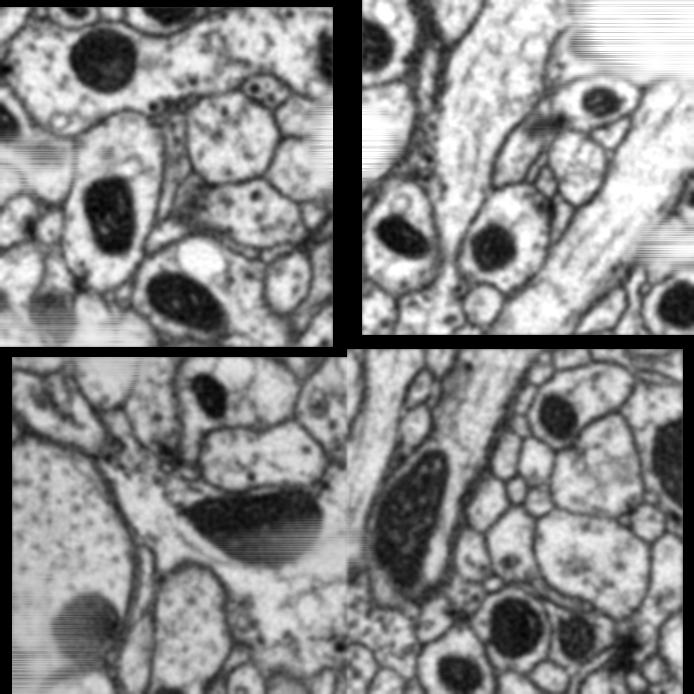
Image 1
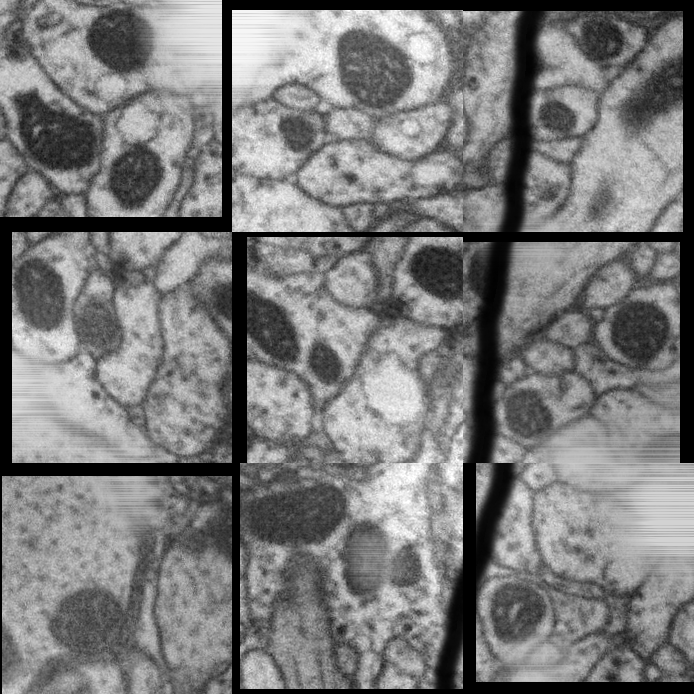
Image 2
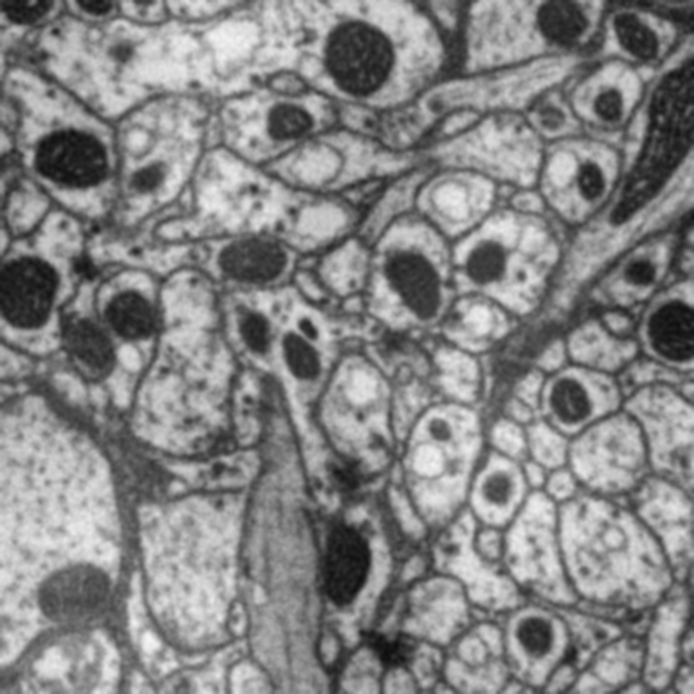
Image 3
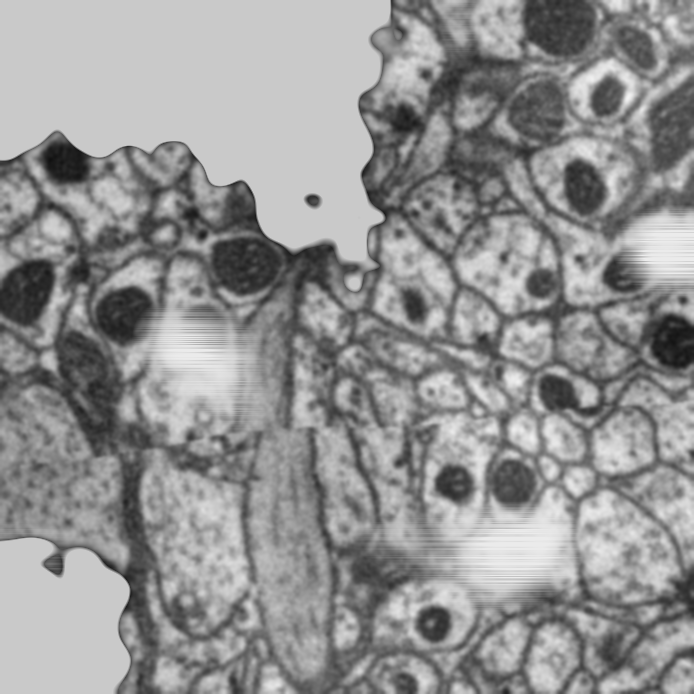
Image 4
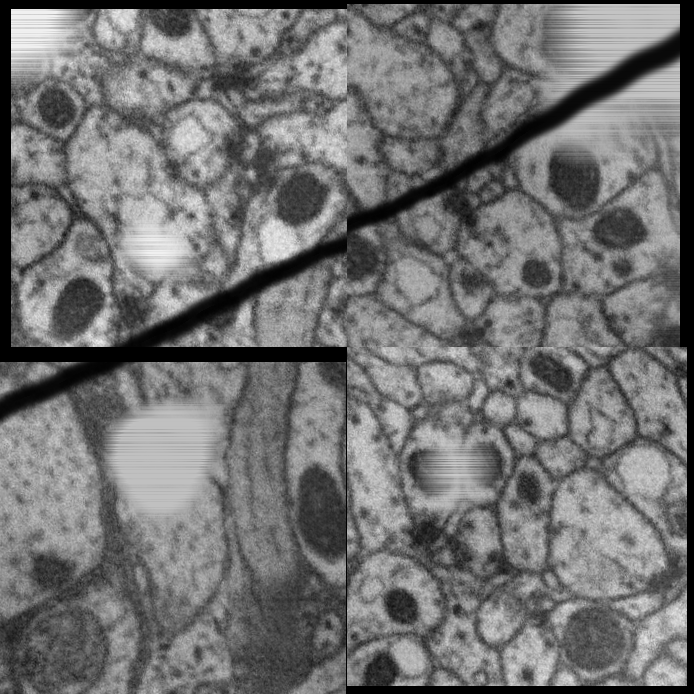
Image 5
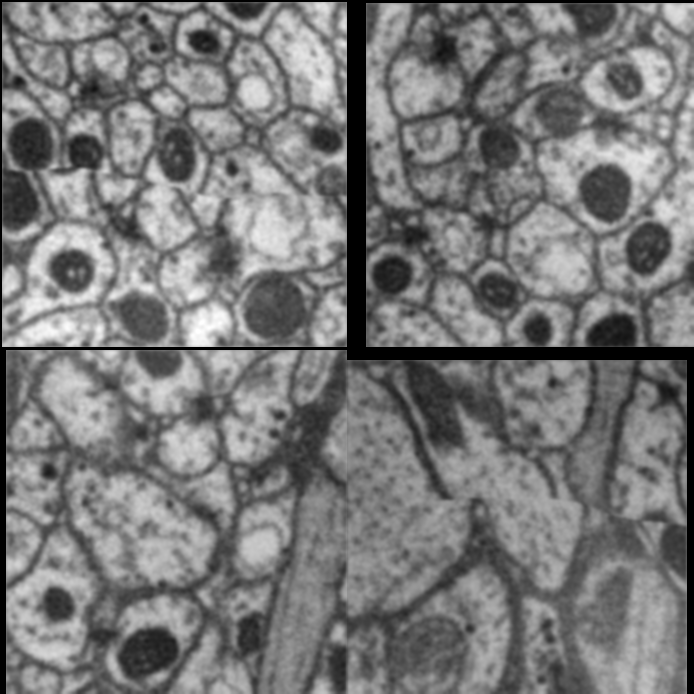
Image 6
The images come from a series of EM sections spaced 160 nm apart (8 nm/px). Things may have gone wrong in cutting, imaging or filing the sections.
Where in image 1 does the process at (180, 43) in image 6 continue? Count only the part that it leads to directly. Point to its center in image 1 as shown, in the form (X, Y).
(570, 400)

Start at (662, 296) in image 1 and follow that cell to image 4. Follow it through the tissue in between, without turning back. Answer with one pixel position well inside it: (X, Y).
(680, 341)

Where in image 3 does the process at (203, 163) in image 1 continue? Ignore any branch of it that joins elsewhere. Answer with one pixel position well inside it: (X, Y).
(259, 127)

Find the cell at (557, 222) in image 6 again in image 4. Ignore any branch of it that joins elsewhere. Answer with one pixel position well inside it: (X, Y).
(510, 259)

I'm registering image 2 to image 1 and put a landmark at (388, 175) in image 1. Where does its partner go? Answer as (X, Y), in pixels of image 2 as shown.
(394, 200)

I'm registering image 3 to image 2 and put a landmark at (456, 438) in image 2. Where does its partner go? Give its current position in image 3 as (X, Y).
(412, 428)

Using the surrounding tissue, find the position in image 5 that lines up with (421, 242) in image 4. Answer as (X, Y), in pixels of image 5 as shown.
(408, 227)

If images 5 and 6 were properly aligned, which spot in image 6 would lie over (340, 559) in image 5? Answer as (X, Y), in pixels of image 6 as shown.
(16, 211)

